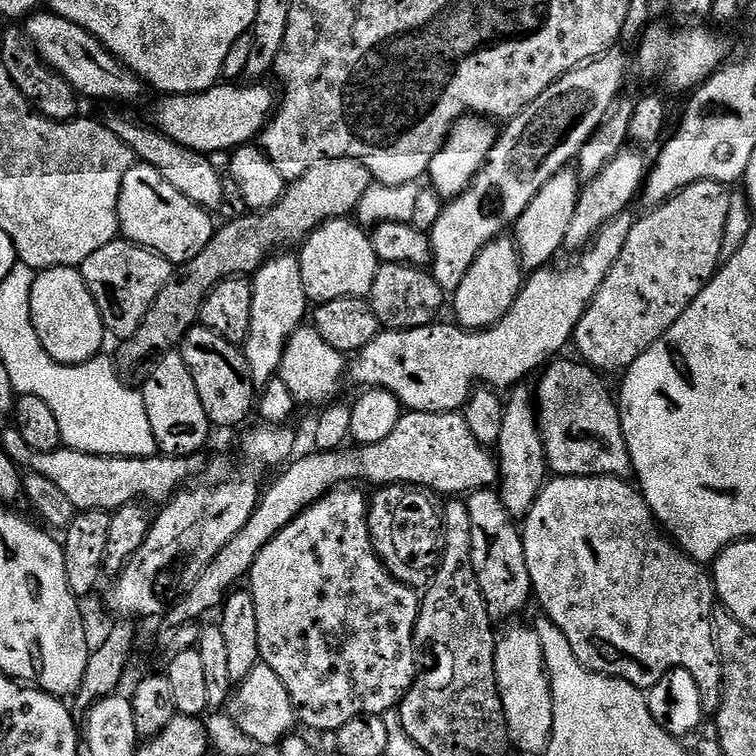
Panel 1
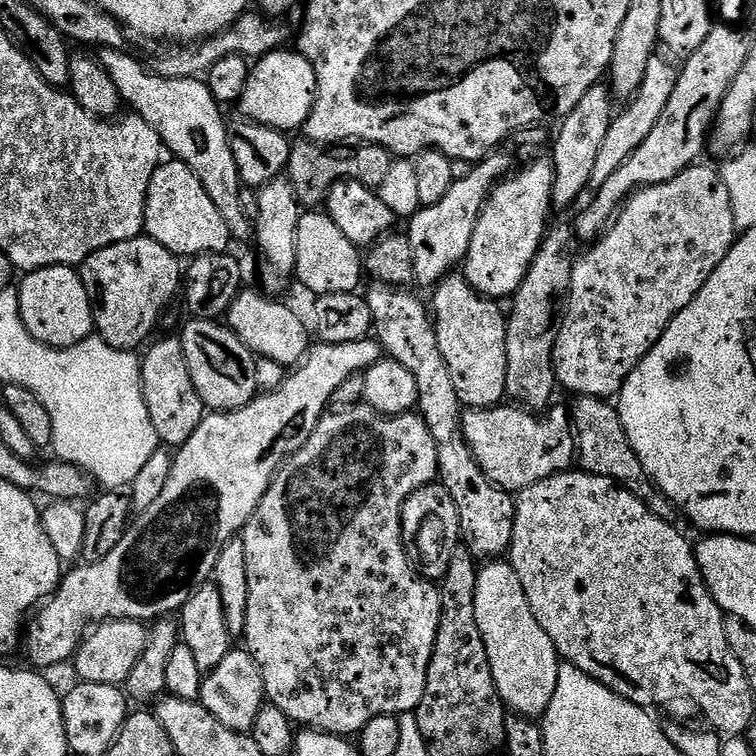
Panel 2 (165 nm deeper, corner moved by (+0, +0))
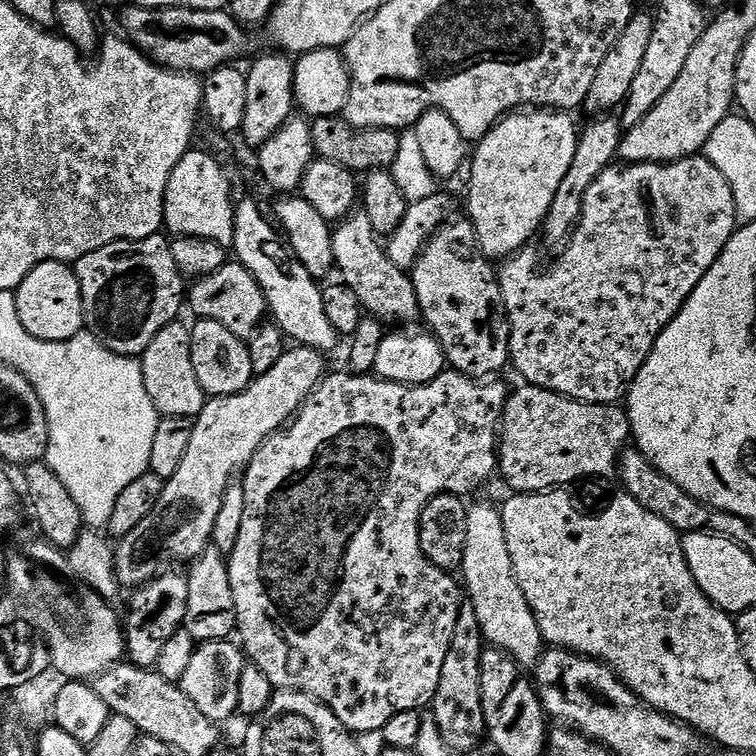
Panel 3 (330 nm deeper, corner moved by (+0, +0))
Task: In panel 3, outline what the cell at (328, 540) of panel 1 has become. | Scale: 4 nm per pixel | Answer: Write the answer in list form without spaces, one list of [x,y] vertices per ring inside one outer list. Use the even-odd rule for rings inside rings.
[[[348,370],[343,371],[336,372],[333,376],[332,373],[325,375],[320,385],[308,395],[306,402],[302,405],[299,412],[296,413],[290,426],[285,427],[283,431],[275,432],[254,453],[247,468],[244,469],[242,473],[242,487],[246,498],[246,508],[242,510],[242,526],[238,530],[238,540],[227,557],[228,573],[230,574],[230,590],[234,592],[236,632],[238,633],[239,643],[242,645],[242,651],[250,663],[258,666],[258,670],[262,670],[262,674],[266,674],[266,678],[270,678],[273,689],[285,692],[301,692],[307,696],[313,696],[315,700],[321,700],[338,718],[338,722],[342,722],[342,726],[346,726],[349,732],[353,734],[361,734],[360,732],[379,733],[386,726],[386,722],[390,722],[390,718],[394,718],[394,714],[402,714],[402,710],[427,709],[438,690],[438,678],[442,678],[442,662],[446,662],[446,654],[450,650],[450,638],[454,638],[454,622],[458,622],[458,610],[462,603],[462,588],[458,583],[457,577],[456,580],[452,577],[455,575],[451,571],[434,566],[434,562],[430,562],[430,558],[426,558],[426,554],[422,554],[422,542],[418,538],[422,510],[426,506],[426,502],[430,502],[430,498],[434,498],[437,494],[449,492],[452,496],[464,498],[467,497],[467,492],[472,492],[475,488],[482,487],[492,475],[494,477],[497,475],[498,433],[502,427],[504,403],[509,398],[510,388],[507,388],[504,384],[499,384],[499,379],[496,378],[474,380],[470,376],[462,375],[461,372],[453,372],[451,370],[445,370],[442,374],[438,374],[438,378],[434,378],[425,384],[395,384],[389,380],[379,379],[372,374],[353,374]]]

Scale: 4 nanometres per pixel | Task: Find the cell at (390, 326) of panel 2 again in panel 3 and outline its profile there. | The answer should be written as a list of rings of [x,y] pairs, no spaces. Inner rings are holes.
[[[363,210],[349,212],[347,218],[333,227],[332,249],[336,259],[335,271],[340,271],[339,279],[358,294],[358,302],[365,313],[388,326],[408,326],[421,319],[418,294],[412,285],[411,275],[390,262],[381,237],[376,235],[374,226],[370,226],[370,218]]]

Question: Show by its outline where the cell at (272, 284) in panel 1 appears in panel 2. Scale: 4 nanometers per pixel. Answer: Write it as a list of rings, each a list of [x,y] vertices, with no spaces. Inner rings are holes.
[[[281,178],[271,180],[269,184],[264,185],[255,193],[256,196],[256,216],[254,215],[254,241],[260,247],[260,256],[264,261],[260,264],[260,280],[263,291],[268,294],[276,294],[272,292],[280,292],[288,284],[288,279],[293,279],[296,271],[296,243],[298,242],[298,222],[302,215],[302,205],[296,196],[292,185],[287,179]]]

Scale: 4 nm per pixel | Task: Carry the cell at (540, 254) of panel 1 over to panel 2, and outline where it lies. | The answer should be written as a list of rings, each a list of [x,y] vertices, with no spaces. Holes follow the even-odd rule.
[[[607,83],[596,84],[590,90],[570,114],[559,121],[560,129],[554,132],[554,143],[551,145],[552,169],[554,170],[554,184],[552,186],[552,207],[568,208],[584,192],[584,187],[592,184],[590,173],[598,159],[598,149],[601,148],[606,138],[606,130],[610,130],[614,115],[614,97]],[[556,140],[556,145],[555,144]]]

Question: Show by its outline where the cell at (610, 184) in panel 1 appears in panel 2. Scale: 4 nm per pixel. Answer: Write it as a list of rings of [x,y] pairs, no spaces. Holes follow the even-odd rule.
[[[660,54],[650,58],[646,65],[646,74],[642,77],[642,86],[638,86],[638,94],[621,107],[624,108],[621,112],[619,109],[613,115],[610,130],[606,130],[606,138],[598,149],[596,165],[590,173],[593,185],[598,186],[602,182],[607,182],[614,175],[614,170],[618,170],[618,166],[622,166],[622,162],[626,162],[626,158],[630,158],[630,154],[634,154],[634,150],[638,150],[638,146],[646,142],[647,136],[658,123],[658,118],[662,118],[662,110],[666,110],[670,102],[670,94],[674,94],[677,75],[677,65],[671,59]]]

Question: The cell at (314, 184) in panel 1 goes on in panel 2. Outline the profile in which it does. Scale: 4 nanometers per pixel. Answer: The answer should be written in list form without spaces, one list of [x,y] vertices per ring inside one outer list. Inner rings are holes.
[[[300,138],[300,141],[292,144],[286,179],[295,190],[301,205],[305,209],[316,210],[327,201],[328,192],[339,180],[355,178],[363,182],[367,188],[379,189],[380,183],[386,178],[386,173],[390,171],[393,159],[392,153],[377,144],[341,142],[329,146]]]

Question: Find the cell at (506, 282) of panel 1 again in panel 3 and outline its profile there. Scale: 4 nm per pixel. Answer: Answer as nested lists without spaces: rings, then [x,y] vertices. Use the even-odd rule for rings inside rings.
[[[517,110],[505,115],[503,120],[499,120],[494,127],[487,132],[475,145],[470,156],[470,172],[472,177],[468,180],[468,212],[467,219],[472,222],[472,229],[476,232],[476,241],[480,243],[480,251],[493,262],[503,261],[509,256],[516,255],[517,252],[529,247],[533,243],[532,238],[543,229],[546,214],[550,214],[550,206],[554,203],[554,194],[558,191],[558,186],[562,183],[562,178],[570,171],[570,165],[574,162],[574,150],[580,141],[578,135],[578,124],[571,120],[569,113],[564,110]]]

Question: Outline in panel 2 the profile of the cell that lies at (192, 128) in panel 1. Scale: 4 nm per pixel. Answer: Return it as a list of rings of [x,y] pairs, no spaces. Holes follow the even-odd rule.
[[[277,50],[267,52],[265,56],[259,57],[251,65],[248,77],[246,78],[246,90],[242,90],[238,101],[239,115],[253,120],[259,124],[265,124],[268,128],[277,128],[279,132],[292,134],[292,131],[303,129],[306,121],[310,118],[312,107],[316,101],[316,75],[314,66],[298,50]]]

